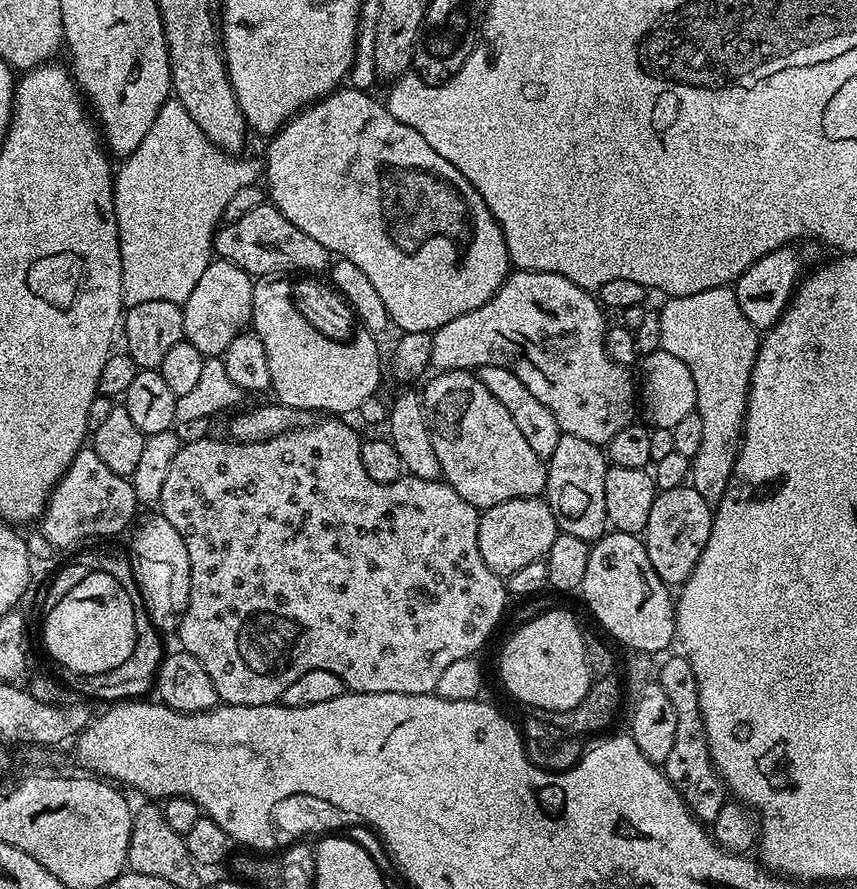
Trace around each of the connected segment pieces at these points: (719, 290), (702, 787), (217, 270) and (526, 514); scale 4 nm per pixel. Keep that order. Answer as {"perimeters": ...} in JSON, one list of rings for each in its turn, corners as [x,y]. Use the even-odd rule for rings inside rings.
{"perimeters":[[[[717,286],[710,290],[702,290],[701,292],[689,292],[687,294],[676,294],[664,304],[664,309],[659,309],[660,318],[660,347],[665,348],[670,354],[674,354],[674,358],[686,362],[686,366],[690,366],[690,374],[694,374],[694,390],[696,391],[696,411],[702,418],[702,446],[698,446],[698,454],[691,457],[690,471],[690,487],[698,490],[698,494],[702,494],[702,498],[706,498],[706,502],[716,505],[722,498],[722,494],[726,494],[728,483],[733,480],[736,471],[736,453],[744,427],[744,408],[748,405],[748,383],[752,377],[752,366],[756,361],[756,350],[758,347],[758,329],[750,322],[750,318],[746,318],[746,314],[742,314],[742,306],[738,306],[738,298],[735,291],[728,286]]],[[[677,654],[669,655],[664,665],[658,668],[658,683],[662,690],[666,690],[666,698],[674,706],[674,714],[678,714],[678,726],[674,729],[674,746],[662,766],[664,777],[678,790],[680,797],[684,799],[684,805],[688,807],[693,816],[701,824],[711,825],[714,818],[718,818],[718,810],[726,803],[726,789],[723,780],[712,765],[712,755],[708,749],[708,739],[700,713],[698,702],[698,684],[696,675],[690,666],[687,656]]],[[[213,259],[212,263],[202,270],[198,286],[190,290],[190,298],[185,300],[184,339],[192,344],[206,358],[219,357],[234,342],[239,332],[249,327],[252,318],[252,286],[254,280],[248,273],[229,260]]],[[[527,496],[480,512],[478,550],[482,554],[482,562],[486,562],[494,574],[506,578],[529,562],[545,559],[556,535],[556,519],[550,506],[543,499]]]]}

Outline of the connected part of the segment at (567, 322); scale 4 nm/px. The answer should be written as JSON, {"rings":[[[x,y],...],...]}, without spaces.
{"rings":[[[516,270],[505,280],[504,285],[492,295],[482,306],[478,306],[478,310],[470,310],[466,314],[462,314],[458,318],[454,318],[450,322],[446,322],[446,326],[437,328],[432,333],[432,362],[431,367],[436,372],[458,372],[461,370],[479,370],[486,366],[502,366],[502,370],[510,370],[510,374],[515,374],[522,381],[522,386],[526,386],[526,390],[530,390],[530,394],[534,394],[534,398],[538,398],[538,402],[542,402],[542,406],[546,406],[546,410],[550,410],[554,414],[554,418],[558,418],[558,426],[561,433],[574,438],[586,438],[586,442],[597,446],[606,446],[610,442],[610,438],[614,438],[614,434],[618,434],[618,430],[622,430],[622,426],[633,423],[635,414],[638,412],[638,388],[634,383],[632,376],[627,367],[621,364],[619,360],[612,360],[610,354],[606,354],[606,346],[604,345],[604,333],[606,331],[606,323],[604,324],[605,309],[602,307],[599,299],[595,295],[592,296],[587,287],[583,284],[575,284],[574,281],[566,276],[560,276],[555,270]]]}

